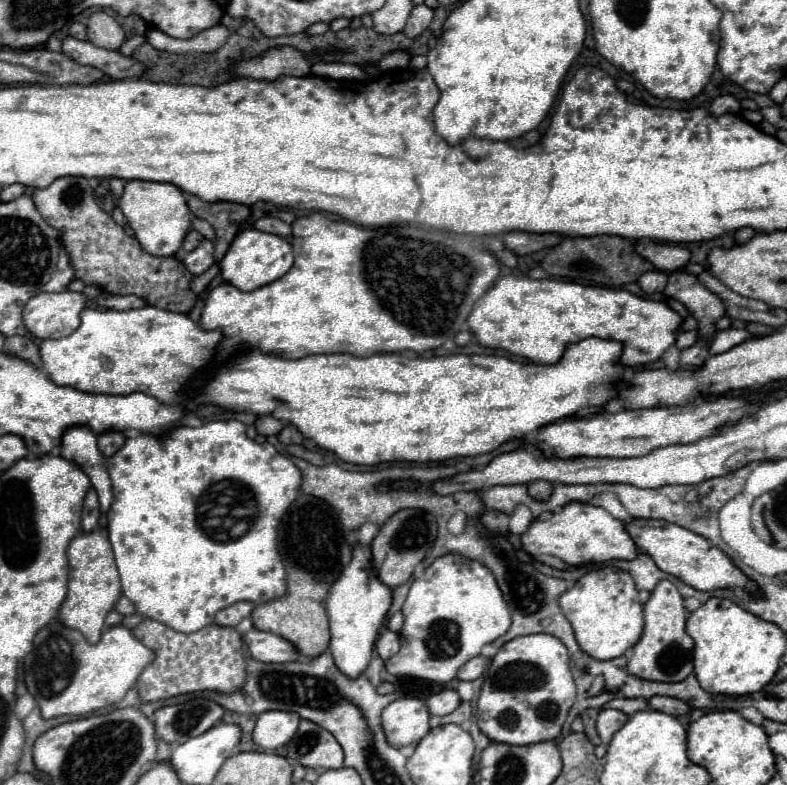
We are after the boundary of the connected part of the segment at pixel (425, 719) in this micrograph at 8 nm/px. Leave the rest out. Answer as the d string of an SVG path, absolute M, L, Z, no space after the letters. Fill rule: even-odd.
M401 697L383 711L383 731L389 745L403 747L419 743L429 733L429 707L423 699Z

